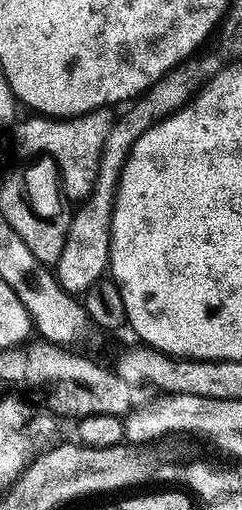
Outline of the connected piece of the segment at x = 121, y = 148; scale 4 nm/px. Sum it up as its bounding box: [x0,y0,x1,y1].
[54,62,208,296]

